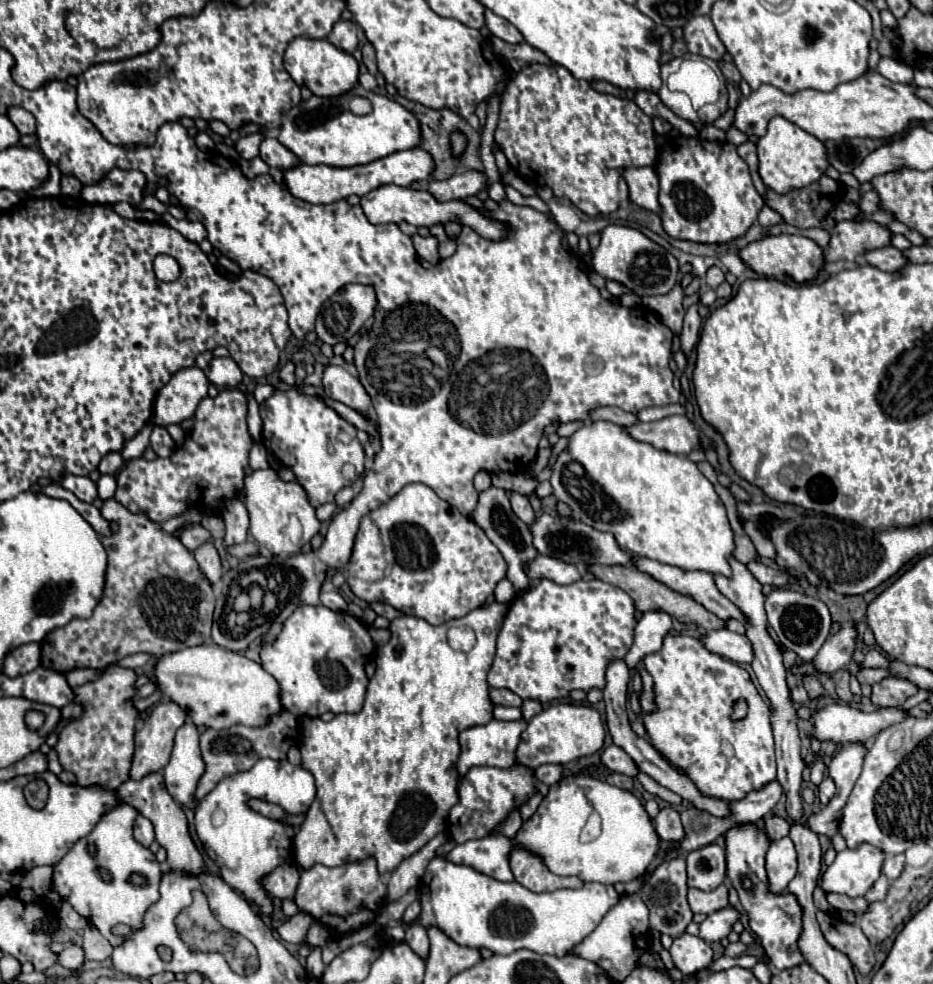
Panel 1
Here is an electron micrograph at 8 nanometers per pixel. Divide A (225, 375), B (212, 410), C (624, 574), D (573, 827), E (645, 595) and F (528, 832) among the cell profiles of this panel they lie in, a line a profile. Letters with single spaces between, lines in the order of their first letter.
A
B
C E
D F

